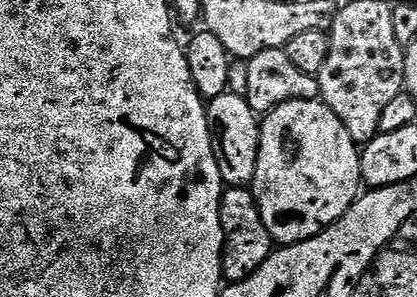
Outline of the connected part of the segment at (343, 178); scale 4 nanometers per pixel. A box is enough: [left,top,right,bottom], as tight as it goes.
[250,100,362,246]

